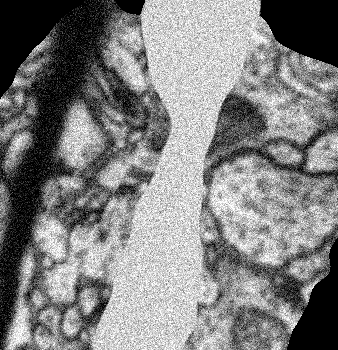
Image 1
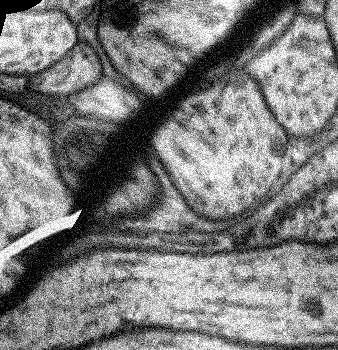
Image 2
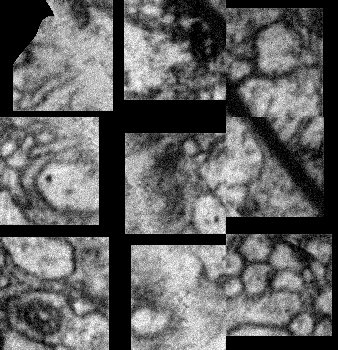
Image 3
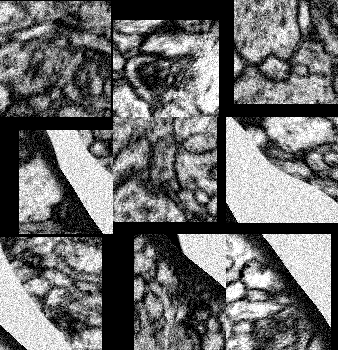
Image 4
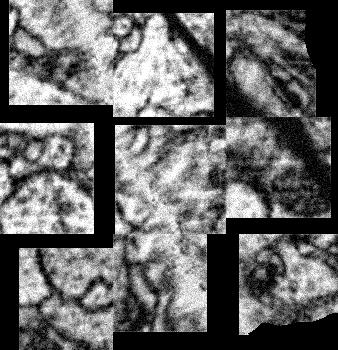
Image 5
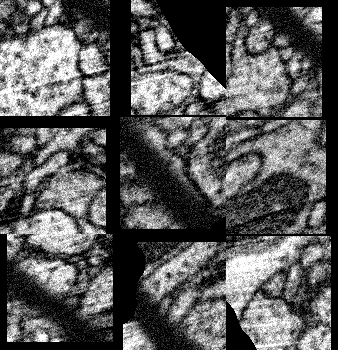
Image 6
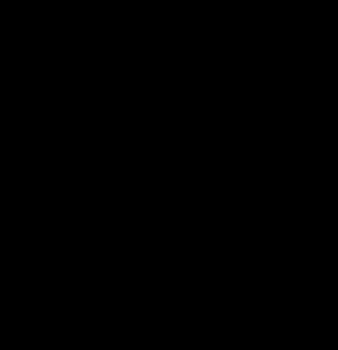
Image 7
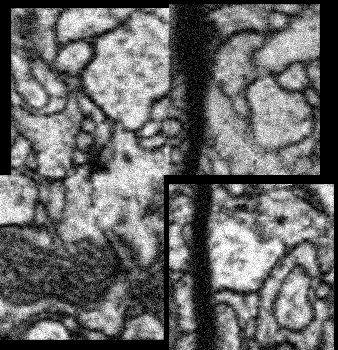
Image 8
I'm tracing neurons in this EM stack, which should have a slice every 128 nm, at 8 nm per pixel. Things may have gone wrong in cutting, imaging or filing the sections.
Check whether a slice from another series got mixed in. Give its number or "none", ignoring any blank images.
2

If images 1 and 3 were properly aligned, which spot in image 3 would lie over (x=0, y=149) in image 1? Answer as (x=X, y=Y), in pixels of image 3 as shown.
(x=16, y=192)

